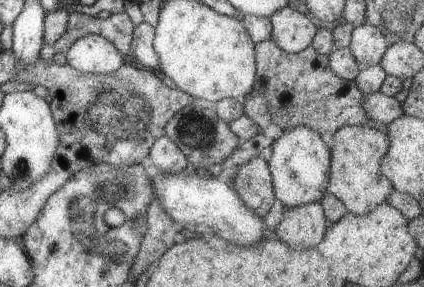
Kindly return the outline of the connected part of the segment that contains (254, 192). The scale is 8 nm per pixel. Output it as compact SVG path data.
M256 157L237 169L238 172L232 180L234 190L248 208L264 218L275 199L269 164Z

